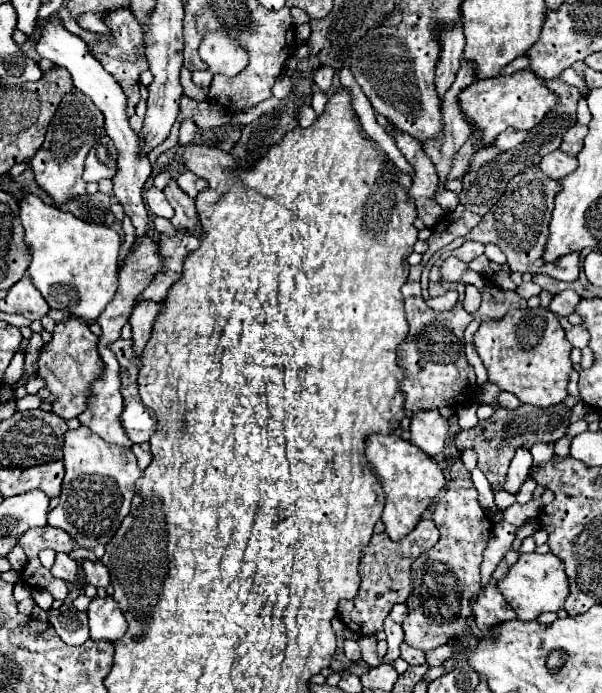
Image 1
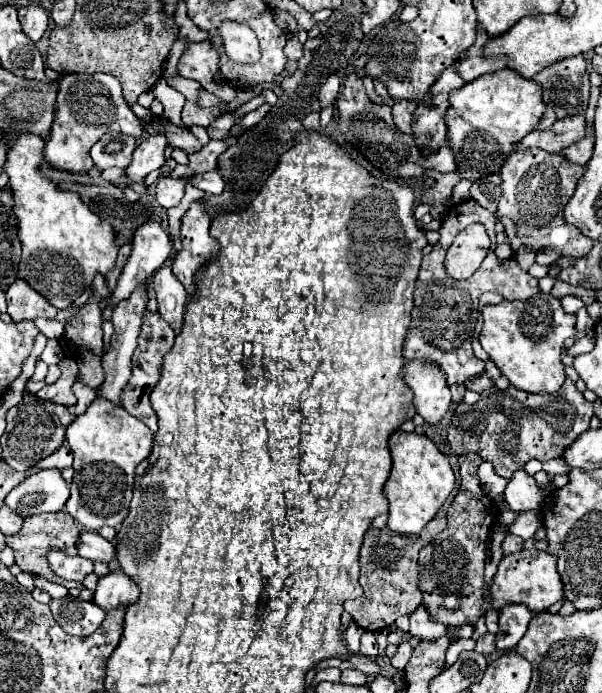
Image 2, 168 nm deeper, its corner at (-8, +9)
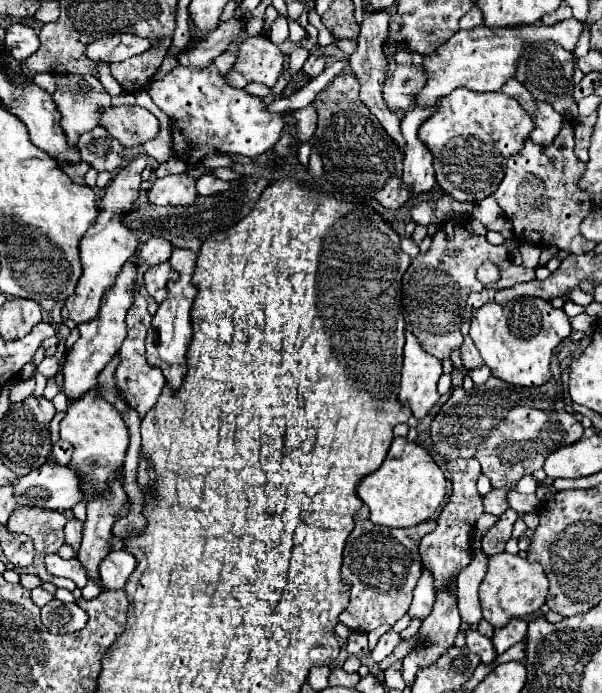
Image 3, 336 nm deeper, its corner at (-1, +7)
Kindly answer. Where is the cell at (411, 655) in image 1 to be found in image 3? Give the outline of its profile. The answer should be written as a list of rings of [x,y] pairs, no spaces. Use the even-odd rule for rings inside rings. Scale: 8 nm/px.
[[[423,571],[423,575],[421,575],[421,579],[413,591],[413,603],[409,607],[409,613],[413,617],[425,619],[433,609],[433,601],[435,601],[433,575],[431,575],[431,571]]]

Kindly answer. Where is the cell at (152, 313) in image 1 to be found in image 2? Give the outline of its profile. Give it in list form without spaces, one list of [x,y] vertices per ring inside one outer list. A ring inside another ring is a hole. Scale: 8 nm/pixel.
[[[164,263],[152,277],[152,287],[156,291],[156,301],[158,301],[158,313],[172,325],[174,331],[182,327],[182,315],[186,307],[188,293],[184,285],[172,275],[170,263]]]

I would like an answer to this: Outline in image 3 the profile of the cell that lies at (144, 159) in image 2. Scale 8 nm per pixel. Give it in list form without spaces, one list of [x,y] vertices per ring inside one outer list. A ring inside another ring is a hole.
[[[135,157],[133,163],[129,163],[125,169],[121,169],[115,175],[111,185],[105,189],[105,195],[99,205],[101,211],[99,211],[93,227],[89,227],[89,231],[83,235],[83,239],[79,243],[79,257],[81,257],[83,275],[77,283],[77,291],[65,301],[65,307],[69,309],[69,319],[73,319],[77,325],[95,319],[95,315],[99,313],[99,305],[101,305],[101,297],[103,297],[105,289],[115,283],[115,277],[121,271],[123,263],[127,263],[137,251],[139,241],[137,241],[135,233],[129,231],[121,223],[121,215],[125,215],[125,211],[133,209],[133,203],[139,197],[141,171],[145,167],[147,167],[147,157]]]

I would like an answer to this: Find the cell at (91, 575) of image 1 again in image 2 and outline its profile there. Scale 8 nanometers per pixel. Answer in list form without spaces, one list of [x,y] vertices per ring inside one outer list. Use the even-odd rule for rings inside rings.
[[[82,531],[80,541],[78,541],[78,555],[90,561],[100,561],[100,563],[110,563],[114,559],[114,545],[100,537],[98,533]]]

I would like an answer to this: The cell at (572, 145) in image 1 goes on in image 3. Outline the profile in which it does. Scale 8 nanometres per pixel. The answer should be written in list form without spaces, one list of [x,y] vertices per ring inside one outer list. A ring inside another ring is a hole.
[[[535,99],[535,103],[537,103],[537,109],[535,109],[535,113],[531,115],[535,127],[533,127],[533,131],[531,131],[529,137],[531,137],[535,143],[539,143],[539,145],[547,145],[547,143],[551,143],[551,141],[555,139],[555,135],[559,133],[561,123],[563,123],[563,117],[561,117],[549,103],[539,101],[539,99]]]

